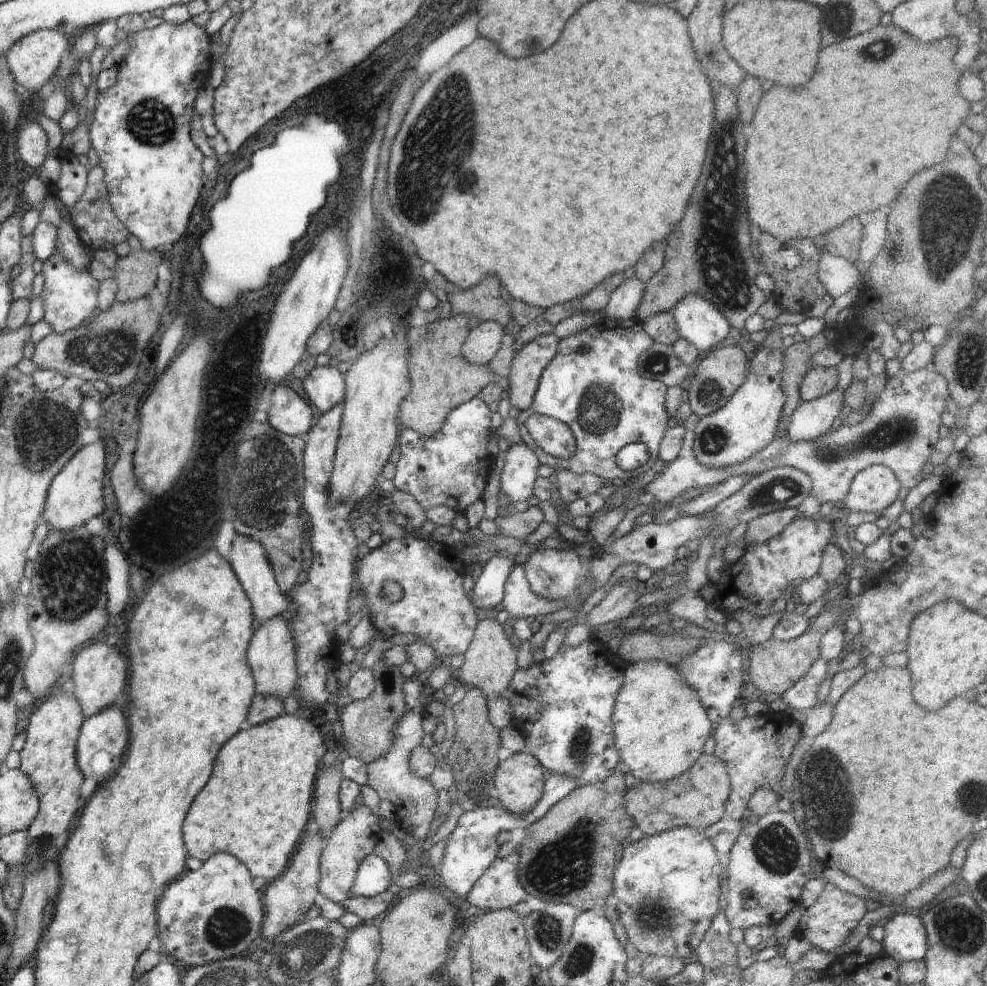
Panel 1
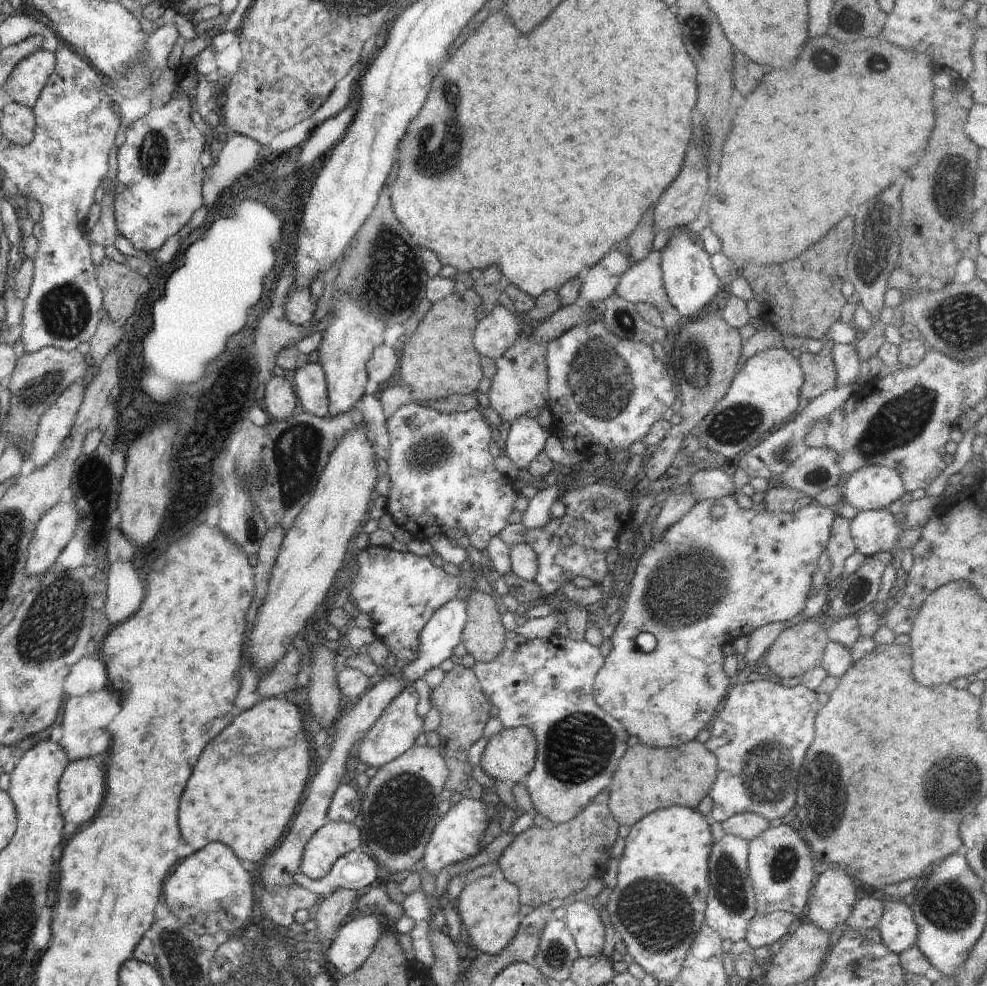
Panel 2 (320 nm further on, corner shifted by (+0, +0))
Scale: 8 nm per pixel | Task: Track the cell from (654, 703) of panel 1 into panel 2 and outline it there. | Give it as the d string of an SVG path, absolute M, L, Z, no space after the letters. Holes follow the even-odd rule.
M734 496L696 503L662 537L644 544L622 618L609 638L612 648L596 673L593 692L596 704L644 744L666 748L694 740L700 730L708 729L734 683L724 672L721 647L770 623L786 623L803 611L813 590L812 575L818 568L820 554L827 548L835 517L833 508L820 503L788 513L744 509ZM717 504L726 509L719 519L710 512ZM640 632L650 632L656 638L656 647L649 653L636 647L635 638Z

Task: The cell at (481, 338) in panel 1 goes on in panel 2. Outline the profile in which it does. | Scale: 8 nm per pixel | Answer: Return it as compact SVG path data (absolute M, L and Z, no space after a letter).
M503 305L490 309L486 318L477 322L473 343L481 357L500 358L520 338L521 329L526 329L518 316Z

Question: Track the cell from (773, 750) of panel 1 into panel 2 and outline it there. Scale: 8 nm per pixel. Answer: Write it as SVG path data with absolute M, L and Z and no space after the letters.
M757 680L746 683L734 682L730 686L722 706L708 726L710 737L704 746L716 755L717 779L712 783L709 796L713 800L707 818L722 822L731 816L752 813L764 817L768 822L783 818L796 807L798 774L804 762L806 750L814 740L814 718L818 712L816 691L804 685L790 686L788 683Z

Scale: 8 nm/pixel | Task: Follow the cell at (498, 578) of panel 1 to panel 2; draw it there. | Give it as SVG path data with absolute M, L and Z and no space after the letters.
M467 598L454 599L453 601L444 603L430 617L427 625L421 630L419 636L419 645L417 650L417 659L409 662L407 665L399 666L399 675L408 682L415 682L419 678L422 679L428 669L440 666L444 660L448 658L454 659L453 652L457 644L461 642L462 631L467 623Z

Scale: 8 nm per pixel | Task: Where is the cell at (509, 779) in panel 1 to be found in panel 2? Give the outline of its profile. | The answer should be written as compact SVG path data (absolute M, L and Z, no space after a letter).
M527 726L504 728L487 740L480 765L492 778L522 785L523 778L534 766L536 755L537 742Z

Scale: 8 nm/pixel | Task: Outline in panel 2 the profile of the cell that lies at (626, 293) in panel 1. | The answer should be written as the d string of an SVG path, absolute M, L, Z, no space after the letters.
M651 250L641 261L634 263L620 279L615 293L634 303L648 303L655 306L664 321L664 328L672 334L681 325L681 314L669 301L660 266L661 254Z

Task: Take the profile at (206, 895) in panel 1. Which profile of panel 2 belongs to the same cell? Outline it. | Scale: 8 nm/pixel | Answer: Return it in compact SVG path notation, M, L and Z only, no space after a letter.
M221 842L208 843L180 860L176 870L164 882L162 896L169 912L176 915L187 929L199 935L226 932L232 936L246 922L252 923L254 884L241 860Z

